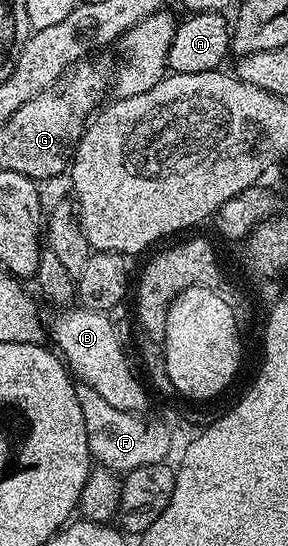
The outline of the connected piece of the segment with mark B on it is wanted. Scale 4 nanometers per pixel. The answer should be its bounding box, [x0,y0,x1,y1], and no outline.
[49,306,147,413]

